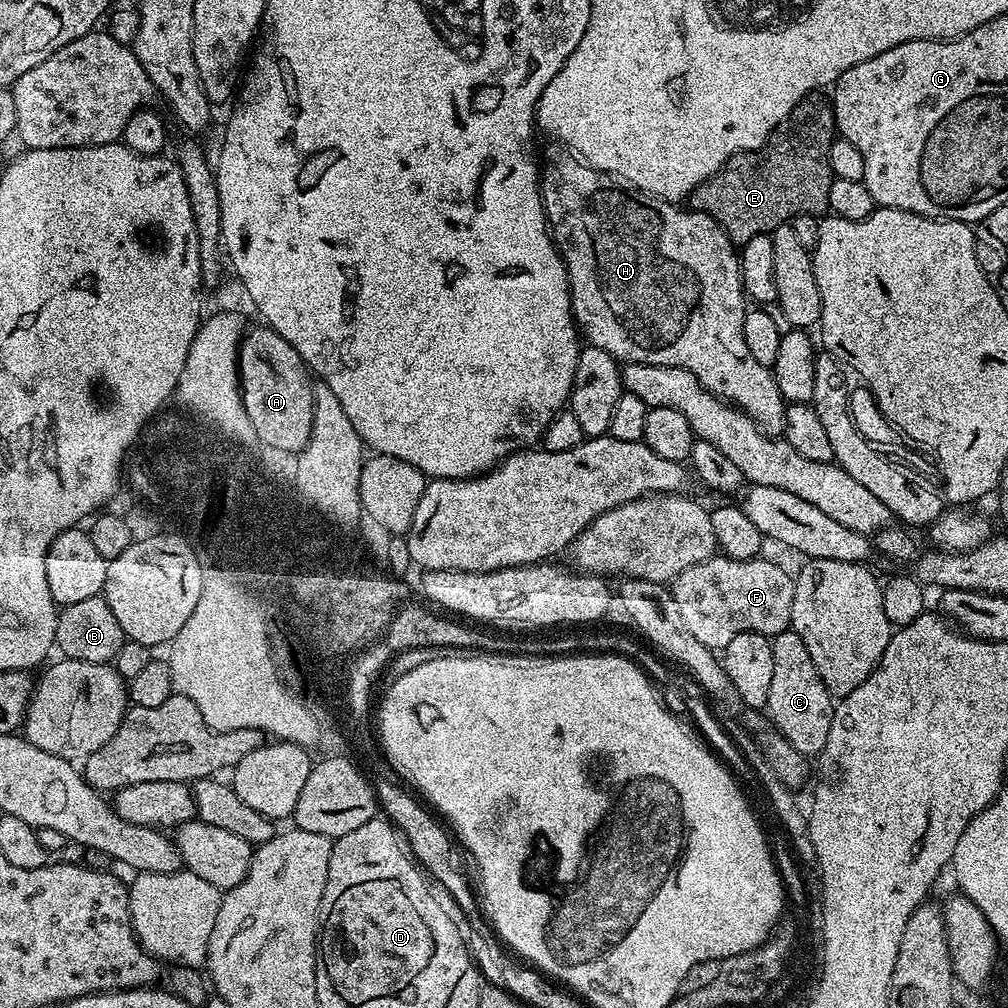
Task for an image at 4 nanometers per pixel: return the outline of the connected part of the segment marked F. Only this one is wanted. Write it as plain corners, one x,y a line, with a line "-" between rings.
717,554
711,560
703,560
690,566
690,570
682,570
682,574
678,574
676,579
671,581
670,591
674,602
678,602
682,619
686,621
690,634
698,638
698,642
702,642
707,648
722,650
726,642
734,638
734,634
757,632
771,638
779,632
789,631
796,581
791,571
788,573
782,565
764,559
732,560
728,556

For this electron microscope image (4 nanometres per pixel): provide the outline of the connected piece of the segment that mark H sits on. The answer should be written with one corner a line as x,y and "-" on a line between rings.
555,146
548,153
543,153
542,167
540,169
540,197
544,203
544,214
548,219
548,227
552,233
552,242
556,245
556,251
559,252
560,257
564,259
564,268
568,272
568,285
570,286
570,298
572,299
572,316
576,320
577,329
582,333
583,339
587,341
591,347
601,348
606,350
606,354
610,354
614,359
630,364
653,364
654,366
670,366
671,368
681,368
690,374
694,374
694,378
698,378
698,382
703,386
707,392
712,392
719,400
727,400
729,404
733,404
735,408
745,412
753,422
761,428
765,434
773,438
783,437
784,427
786,426
786,401
784,395
778,390
778,382
773,376
771,368
762,366
758,362
754,362
754,357
750,355
750,349
746,347
746,338
742,334
742,322
744,321
744,313
746,311
746,297
744,294
744,286
740,283
740,258
737,249
734,247
728,235
720,229
720,225
716,223
712,217
707,216
704,212
697,212
695,210
687,210
683,212
683,207
677,206
675,203
659,200
656,196
649,196
646,192
641,192
639,188
633,188
619,179
613,178
607,172
598,172
595,168
589,168
575,152
563,147

